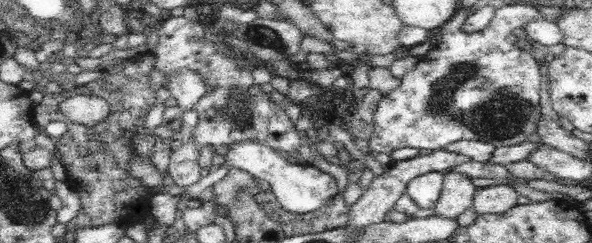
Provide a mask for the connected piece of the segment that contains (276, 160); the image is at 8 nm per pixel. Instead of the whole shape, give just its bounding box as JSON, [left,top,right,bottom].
[225,139,338,215]

